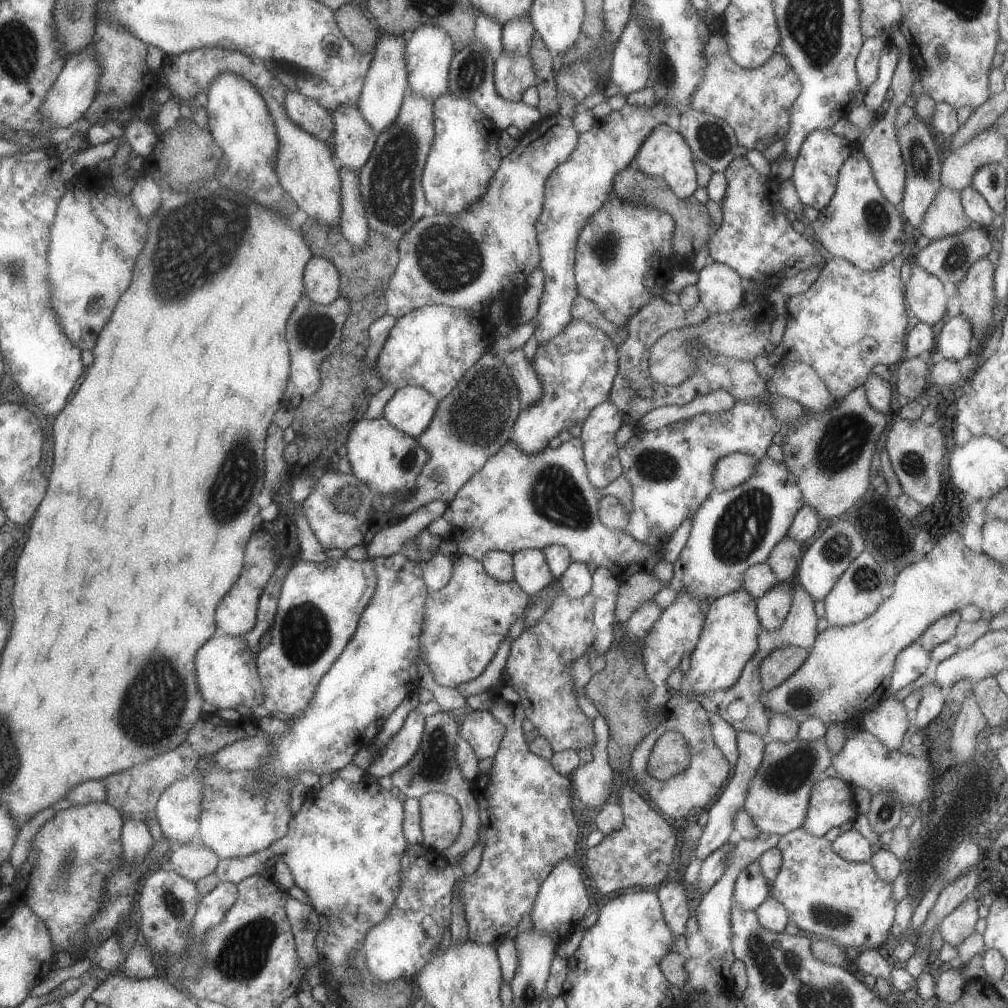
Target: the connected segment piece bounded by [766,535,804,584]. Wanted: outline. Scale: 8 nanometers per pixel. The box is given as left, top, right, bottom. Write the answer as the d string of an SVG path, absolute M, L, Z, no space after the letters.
M785 535L773 546L766 563L776 574L779 584L786 583L793 576L803 550L804 543L794 541L789 535Z

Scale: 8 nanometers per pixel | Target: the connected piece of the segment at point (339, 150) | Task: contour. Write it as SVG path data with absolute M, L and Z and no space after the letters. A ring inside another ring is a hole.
M359 104L341 105L332 112L336 130L332 147L340 165L359 172L372 157L378 136Z

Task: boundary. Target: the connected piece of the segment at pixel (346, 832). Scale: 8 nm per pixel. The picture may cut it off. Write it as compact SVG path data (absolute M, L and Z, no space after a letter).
M369 772L358 783L351 782L342 775L321 788L307 791L300 810L290 822L287 836L274 842L267 850L248 857L222 859L215 873L222 882L239 884L246 878L273 867L275 861L283 860L289 866L295 884L308 895L310 903L319 913L317 946L324 972L335 976L338 987L345 983L361 987L364 978L352 965L354 951L363 949L369 931L389 916L402 889L404 854L411 846L404 833L403 803L403 797L397 791L383 788L379 780Z

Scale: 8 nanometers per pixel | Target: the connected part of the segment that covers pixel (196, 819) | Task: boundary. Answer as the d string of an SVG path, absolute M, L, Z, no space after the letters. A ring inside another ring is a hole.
M199 771L173 783L162 795L156 810L163 836L173 842L173 850L187 845L199 834L201 822L201 790Z

